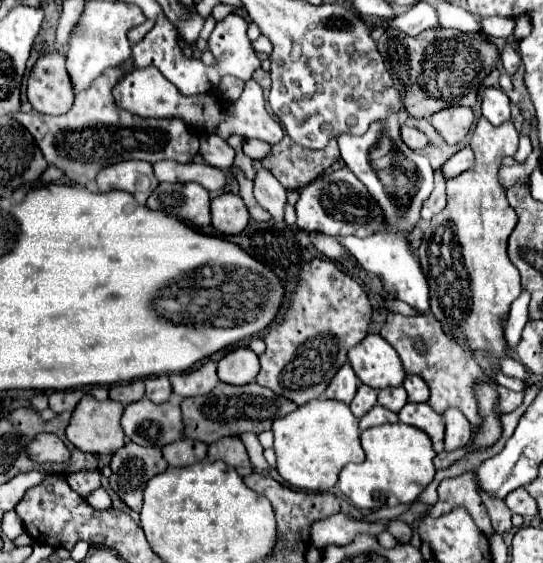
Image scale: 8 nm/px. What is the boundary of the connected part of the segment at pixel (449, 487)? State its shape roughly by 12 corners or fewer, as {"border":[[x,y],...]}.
{"border":[[473,473],[445,479],[432,517],[465,507],[489,537],[494,531]]}

